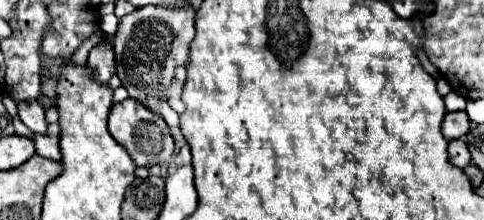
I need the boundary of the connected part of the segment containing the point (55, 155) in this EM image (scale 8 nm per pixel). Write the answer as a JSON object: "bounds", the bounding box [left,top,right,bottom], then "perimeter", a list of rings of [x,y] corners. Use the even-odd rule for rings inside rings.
{"bounds":[33,123,61,161],"perimeter":[[[53,123],[47,127],[45,135],[35,135],[33,137],[37,155],[51,159],[51,161],[59,161],[61,159],[61,151],[59,151],[59,125]]]}

